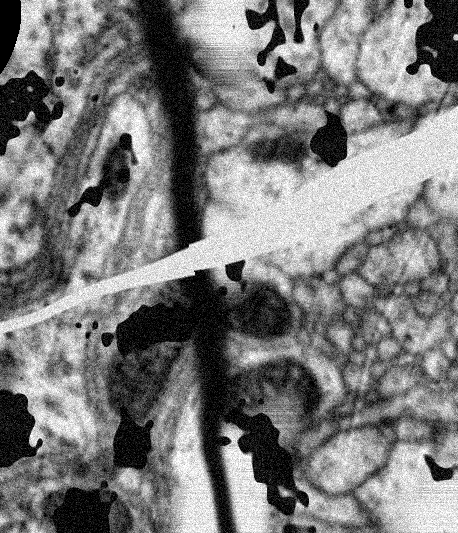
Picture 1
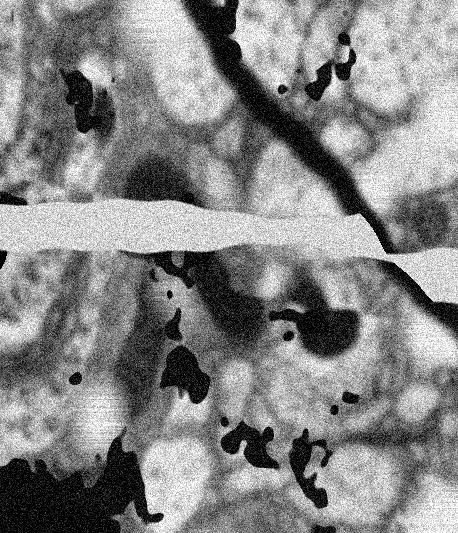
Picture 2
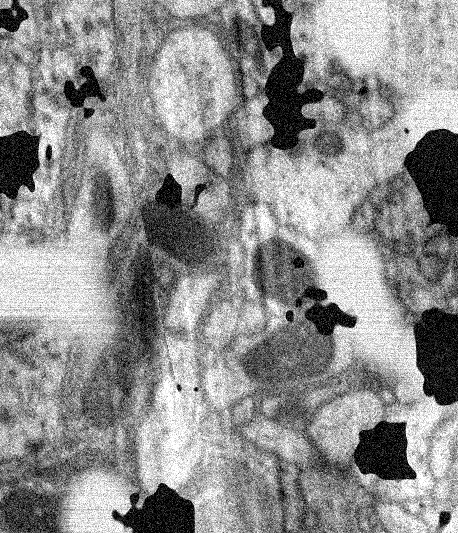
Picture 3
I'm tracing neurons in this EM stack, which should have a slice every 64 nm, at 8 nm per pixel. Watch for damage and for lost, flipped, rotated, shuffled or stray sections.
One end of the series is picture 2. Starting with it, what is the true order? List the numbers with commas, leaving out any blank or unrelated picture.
2, 3, 1

